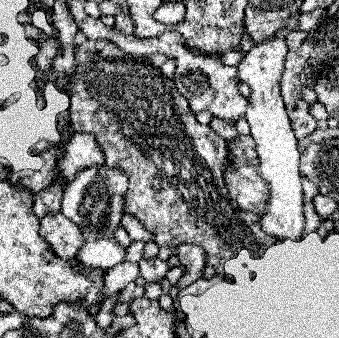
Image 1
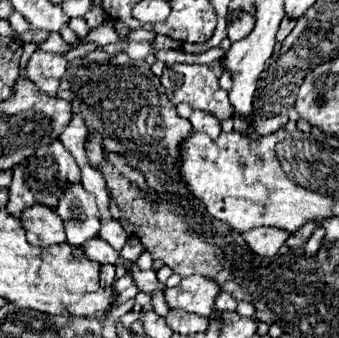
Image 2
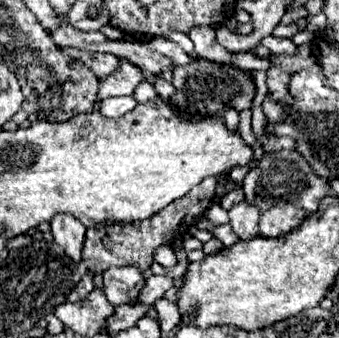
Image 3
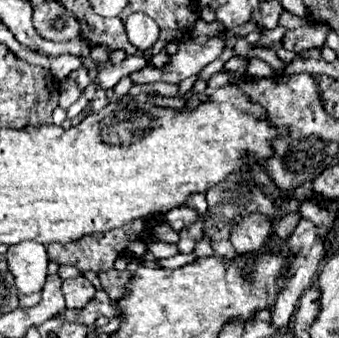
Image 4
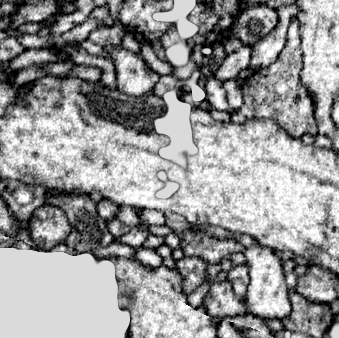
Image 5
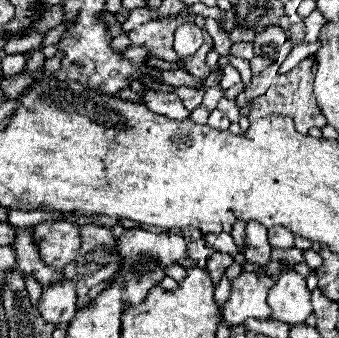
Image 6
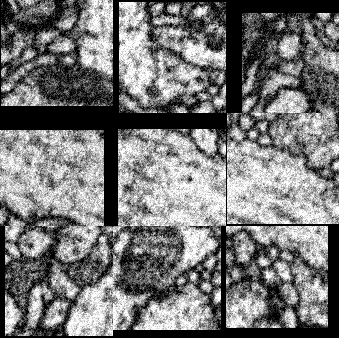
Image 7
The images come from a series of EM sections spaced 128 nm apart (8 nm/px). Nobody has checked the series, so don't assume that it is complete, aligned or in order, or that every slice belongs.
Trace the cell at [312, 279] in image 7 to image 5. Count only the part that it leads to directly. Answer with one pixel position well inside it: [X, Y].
[321, 284]

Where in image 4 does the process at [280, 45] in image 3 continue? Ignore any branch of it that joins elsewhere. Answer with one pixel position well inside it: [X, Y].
[254, 68]

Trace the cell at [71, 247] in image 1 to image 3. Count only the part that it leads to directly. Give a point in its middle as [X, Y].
[273, 223]

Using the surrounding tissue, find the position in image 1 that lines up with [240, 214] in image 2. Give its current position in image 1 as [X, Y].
[262, 206]

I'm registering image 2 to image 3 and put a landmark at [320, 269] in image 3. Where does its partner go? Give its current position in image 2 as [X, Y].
[9, 264]

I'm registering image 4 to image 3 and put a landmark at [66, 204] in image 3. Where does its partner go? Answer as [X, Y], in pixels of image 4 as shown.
[22, 223]

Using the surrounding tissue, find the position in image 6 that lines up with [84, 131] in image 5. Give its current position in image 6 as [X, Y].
[93, 148]

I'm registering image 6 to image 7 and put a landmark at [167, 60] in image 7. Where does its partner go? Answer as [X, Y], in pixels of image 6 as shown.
[144, 59]

